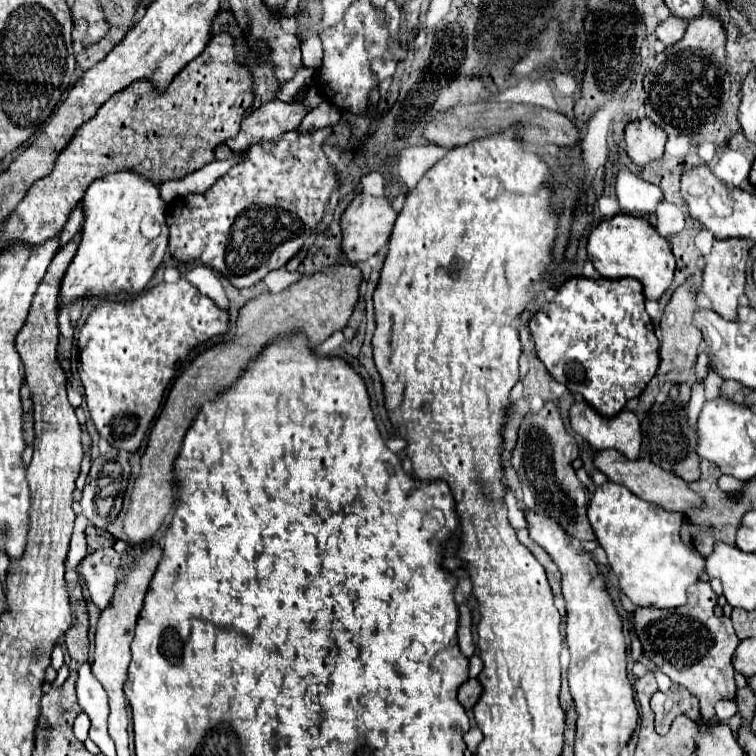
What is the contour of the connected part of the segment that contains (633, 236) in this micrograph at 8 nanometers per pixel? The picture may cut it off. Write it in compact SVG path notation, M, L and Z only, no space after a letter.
M617 214L611 220L601 222L591 234L587 244L589 260L595 270L609 280L635 278L643 284L647 300L659 300L673 282L675 258L669 242L657 234L657 230L645 220L631 214Z

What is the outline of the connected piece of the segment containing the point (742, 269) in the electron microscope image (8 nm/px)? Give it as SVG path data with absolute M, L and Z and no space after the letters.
M717 240L713 244L711 254L705 256L703 284L701 292L711 300L711 308L721 314L725 320L737 320L739 298L745 296L745 280L747 280L747 262L749 262L749 242L747 240Z

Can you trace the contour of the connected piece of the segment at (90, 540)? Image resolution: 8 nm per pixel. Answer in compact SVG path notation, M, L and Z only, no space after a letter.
M88 526L85 530L85 536L87 536L88 552L93 553L97 548L101 546L113 546L115 538L111 534L107 534L105 530L101 530L94 526Z

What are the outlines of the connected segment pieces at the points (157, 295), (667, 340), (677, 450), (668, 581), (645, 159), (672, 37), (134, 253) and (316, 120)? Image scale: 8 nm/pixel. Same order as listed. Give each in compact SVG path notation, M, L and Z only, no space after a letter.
M181 278L175 284L161 282L149 290L143 291L131 299L105 299L95 306L87 322L79 332L79 378L85 388L85 400L89 404L89 414L101 438L111 446L121 446L129 452L135 452L145 432L149 430L165 388L175 376L177 362L187 358L187 352L201 342L229 330L229 314L221 310L209 296L203 296L191 282Z
M687 278L683 282L683 286L679 286L667 308L665 308L665 314L661 318L661 332L663 332L663 340L661 340L661 364L659 364L659 370L657 370L657 376L661 380L669 380L669 382L675 382L675 384L681 384L681 382L689 382L691 380L691 368L697 360L697 354L699 354L699 344L703 340L699 328L693 326L693 314L699 310L697 306L697 296L699 296L699 284L695 282L695 278Z
M667 398L663 404L651 406L651 410L645 414L645 418L641 422L641 430L643 430L641 458L651 460L653 464L659 464L661 468L665 468L665 470L677 474L679 478L683 478L685 482L699 480L699 476L701 476L701 470L699 470L701 458L695 452L697 432L695 432L695 428L689 426L687 408L681 402Z
M605 482L595 488L587 516L619 580L621 592L635 606L679 608L687 604L687 588L697 584L699 576L705 574L705 558L681 540L679 526L683 514L667 512L637 498L621 484Z
M649 118L635 120L625 126L627 154L639 168L645 168L663 156L665 140L667 134L661 132L661 128L657 128Z
M669 16L665 22L661 22L657 26L657 38L665 44L665 46L673 46L677 44L687 32L687 22L679 20L675 16Z
M131 168L107 172L93 180L83 196L83 204L83 238L63 276L61 304L87 294L143 290L163 262L169 244L169 228L165 224L167 202L159 194L159 184Z
M323 102L319 104L317 108L313 108L303 120L301 124L297 126L295 132L309 132L311 128L317 130L317 128L323 128L323 126L333 126L335 122L341 120L341 112L337 108L333 108L329 102Z

